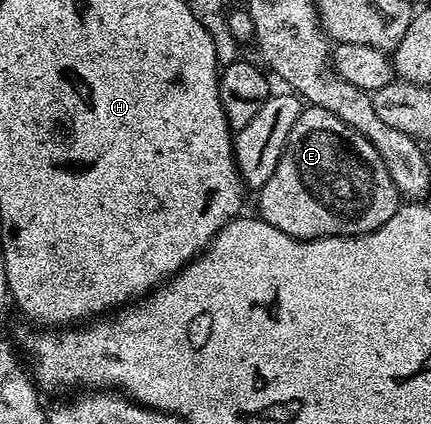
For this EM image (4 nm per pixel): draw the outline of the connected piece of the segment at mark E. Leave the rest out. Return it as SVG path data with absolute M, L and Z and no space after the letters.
M309 105L302 108L299 119L295 119L295 127L291 127L291 135L287 135L283 155L279 159L275 171L271 171L271 179L267 179L267 183L259 190L258 197L261 197L257 201L258 207L261 208L259 210L261 220L271 223L271 227L279 227L279 231L283 231L292 237L298 237L301 241L310 241L320 237L358 237L364 233L370 233L379 227L383 227L383 223L387 223L387 219L391 219L391 215L395 215L395 211L400 209L403 204L403 198L397 192L395 183L387 171L387 163L383 163L379 151L375 151L375 147L362 133L355 131L350 125L343 123L343 119L331 115L331 111L327 111L318 105Z

